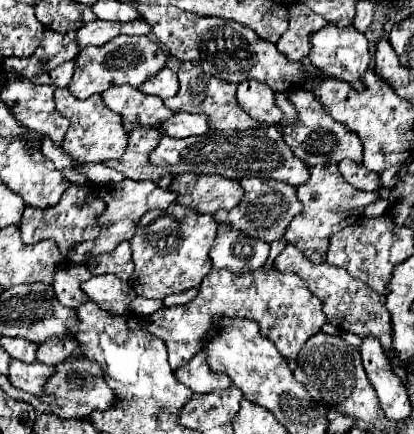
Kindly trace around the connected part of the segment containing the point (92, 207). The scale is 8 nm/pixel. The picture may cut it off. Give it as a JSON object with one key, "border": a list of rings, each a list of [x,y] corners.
{"border":[[[71,185],[67,189],[67,193],[63,193],[63,201],[59,201],[59,205],[55,205],[55,209],[25,207],[21,227],[19,227],[21,239],[23,239],[23,243],[29,243],[29,245],[39,243],[43,239],[53,239],[57,243],[57,247],[61,249],[61,253],[67,255],[71,247],[97,239],[97,235],[99,235],[97,217],[103,213],[103,207],[105,207],[105,203],[99,197],[99,187],[91,185],[91,187],[79,189],[77,185]]]}

